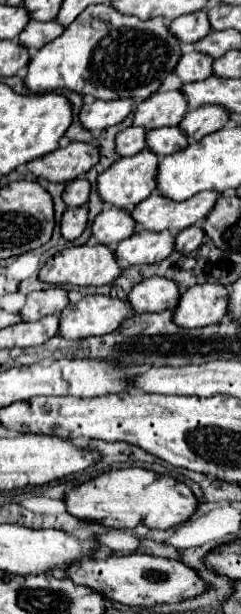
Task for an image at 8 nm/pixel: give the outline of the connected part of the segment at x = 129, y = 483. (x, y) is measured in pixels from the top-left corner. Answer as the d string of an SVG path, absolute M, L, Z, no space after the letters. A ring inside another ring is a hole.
M122 468L122 470L110 470L78 488L74 488L66 496L66 508L72 516L80 520L92 520L100 524L130 524L130 526L110 526L110 528L136 528L138 524L144 524L148 528L168 530L178 526L180 522L188 520L198 502L192 494L192 490L162 474L154 474L144 468Z

